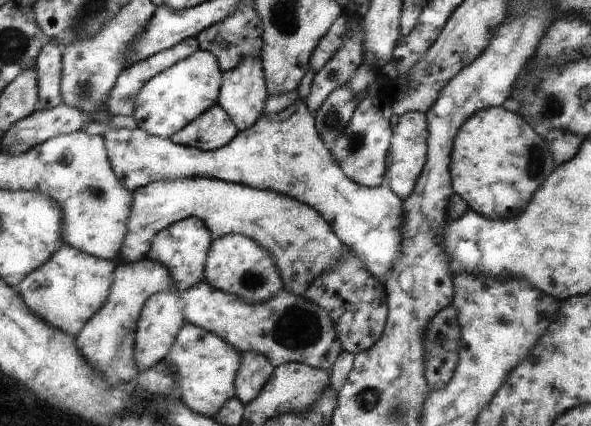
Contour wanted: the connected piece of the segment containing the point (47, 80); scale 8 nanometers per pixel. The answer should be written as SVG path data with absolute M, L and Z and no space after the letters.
M48 40L40 50L35 66L40 98L36 110L52 109L63 103L60 89L62 49L56 41Z

